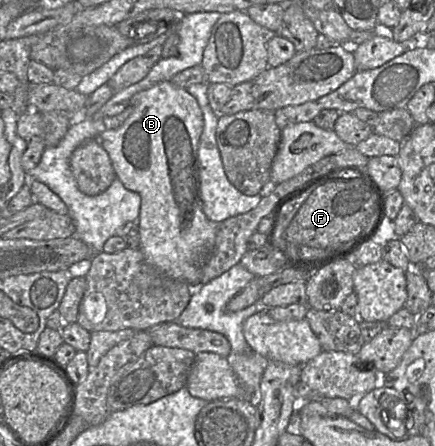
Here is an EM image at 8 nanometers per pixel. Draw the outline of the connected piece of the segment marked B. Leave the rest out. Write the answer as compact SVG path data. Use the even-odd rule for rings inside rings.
M171 81L159 82L135 94L129 103L133 104L133 111L127 120L119 128L104 130L98 141L110 157L116 177L126 189L141 197L136 226L140 250L146 262L163 276L198 287L201 285L202 268L215 243L218 226L204 214L200 192L198 147L204 127L202 110L195 97Z

